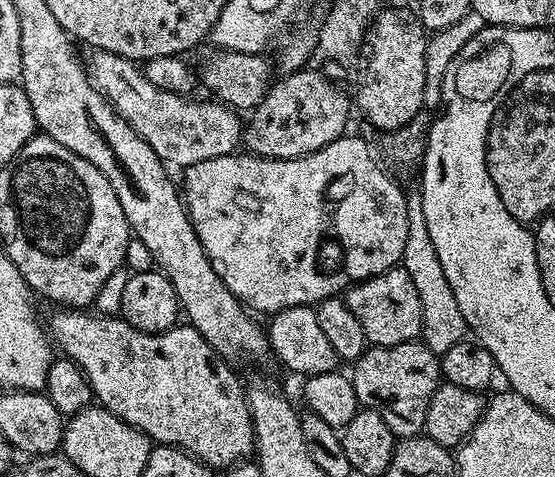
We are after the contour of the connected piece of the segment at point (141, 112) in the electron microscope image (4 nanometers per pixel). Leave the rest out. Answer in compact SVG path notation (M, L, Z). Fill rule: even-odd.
M90 51L87 56L87 71L93 85L109 99L109 104L133 127L147 144L155 150L155 154L167 166L173 164L178 170L190 168L195 162L203 162L207 158L226 156L236 153L243 140L243 120L238 113L227 104L209 100L193 100L189 96L180 96L167 90L159 90L159 86L151 86L147 82L144 71L134 61L110 52Z

